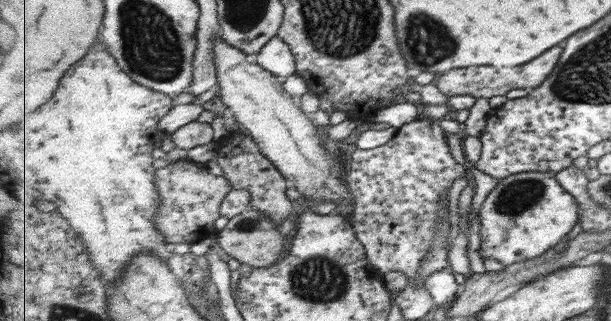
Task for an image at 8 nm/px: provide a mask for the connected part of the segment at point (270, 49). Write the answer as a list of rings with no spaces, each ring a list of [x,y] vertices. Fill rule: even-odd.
[[[276,36],[257,54],[257,63],[276,76],[288,78],[296,74],[297,62],[290,45]]]

